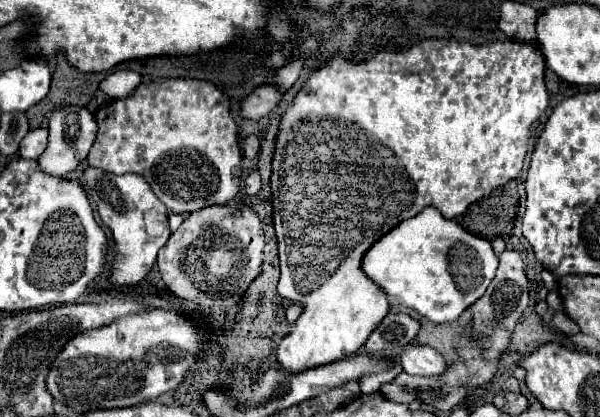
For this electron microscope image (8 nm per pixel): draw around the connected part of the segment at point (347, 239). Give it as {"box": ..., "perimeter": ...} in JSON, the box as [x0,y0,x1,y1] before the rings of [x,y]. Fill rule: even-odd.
{"box":[271,28,549,372],"perimeter":[[[405,28],[405,32],[401,32],[401,34],[397,36],[397,46],[391,46],[391,34],[387,36],[387,32],[385,32],[385,34],[379,34],[379,32],[377,32],[377,36],[375,36],[375,32],[373,32],[373,38],[369,40],[367,46],[361,48],[361,52],[357,52],[357,54],[343,54],[343,52],[339,52],[339,54],[329,56],[323,66],[319,66],[315,72],[309,74],[309,78],[305,80],[305,84],[301,86],[301,90],[297,92],[297,96],[293,98],[293,102],[291,102],[291,104],[287,106],[287,110],[281,114],[279,132],[277,132],[275,150],[273,150],[273,164],[271,164],[271,206],[273,206],[273,226],[275,226],[277,246],[279,246],[279,268],[281,268],[281,278],[279,278],[279,284],[277,284],[277,292],[279,292],[281,298],[291,300],[291,302],[303,306],[303,314],[301,314],[301,316],[297,318],[297,322],[293,324],[293,332],[281,342],[281,346],[279,346],[279,350],[277,350],[277,358],[279,358],[281,368],[285,368],[285,370],[289,370],[289,372],[301,372],[301,370],[307,370],[307,368],[315,368],[315,366],[323,366],[323,364],[335,362],[335,360],[339,360],[339,358],[343,358],[343,356],[355,354],[355,352],[365,344],[365,340],[367,340],[369,334],[375,330],[375,326],[381,322],[381,318],[387,316],[387,312],[389,312],[389,302],[387,302],[385,292],[383,292],[375,282],[371,282],[371,278],[367,278],[367,276],[363,274],[363,270],[361,270],[363,254],[365,254],[383,234],[387,234],[389,230],[393,230],[399,222],[417,216],[425,206],[433,206],[433,208],[437,208],[437,210],[443,214],[443,218],[453,220],[453,218],[457,218],[459,214],[463,214],[463,212],[469,208],[469,204],[481,200],[483,196],[489,196],[497,186],[503,186],[503,184],[507,184],[509,180],[517,178],[519,172],[521,172],[521,168],[523,168],[527,148],[529,148],[529,130],[531,130],[533,122],[539,120],[539,116],[541,116],[541,114],[547,110],[547,106],[549,106],[549,94],[547,94],[545,82],[543,82],[545,58],[543,58],[543,54],[541,54],[541,50],[537,48],[537,44],[523,44],[523,42],[507,40],[507,42],[491,42],[491,44],[485,44],[485,46],[475,46],[475,44],[469,44],[469,42],[459,42],[459,40],[455,40],[455,38],[413,38],[413,36],[425,36],[425,34],[419,34],[419,30],[415,30],[415,28],[411,28],[411,30]]]}

